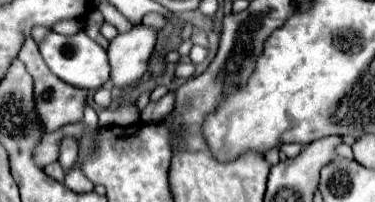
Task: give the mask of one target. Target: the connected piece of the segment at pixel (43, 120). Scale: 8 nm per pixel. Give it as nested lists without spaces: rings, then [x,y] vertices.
[[[26,39],[24,47],[18,53],[18,59],[26,65],[28,73],[34,77],[34,103],[36,103],[36,115],[38,121],[42,125],[44,133],[52,133],[68,123],[78,123],[82,121],[82,109],[84,109],[84,101],[86,101],[86,91],[78,89],[78,87],[68,87],[68,83],[62,83],[44,63],[38,45],[34,43],[34,39]]]

